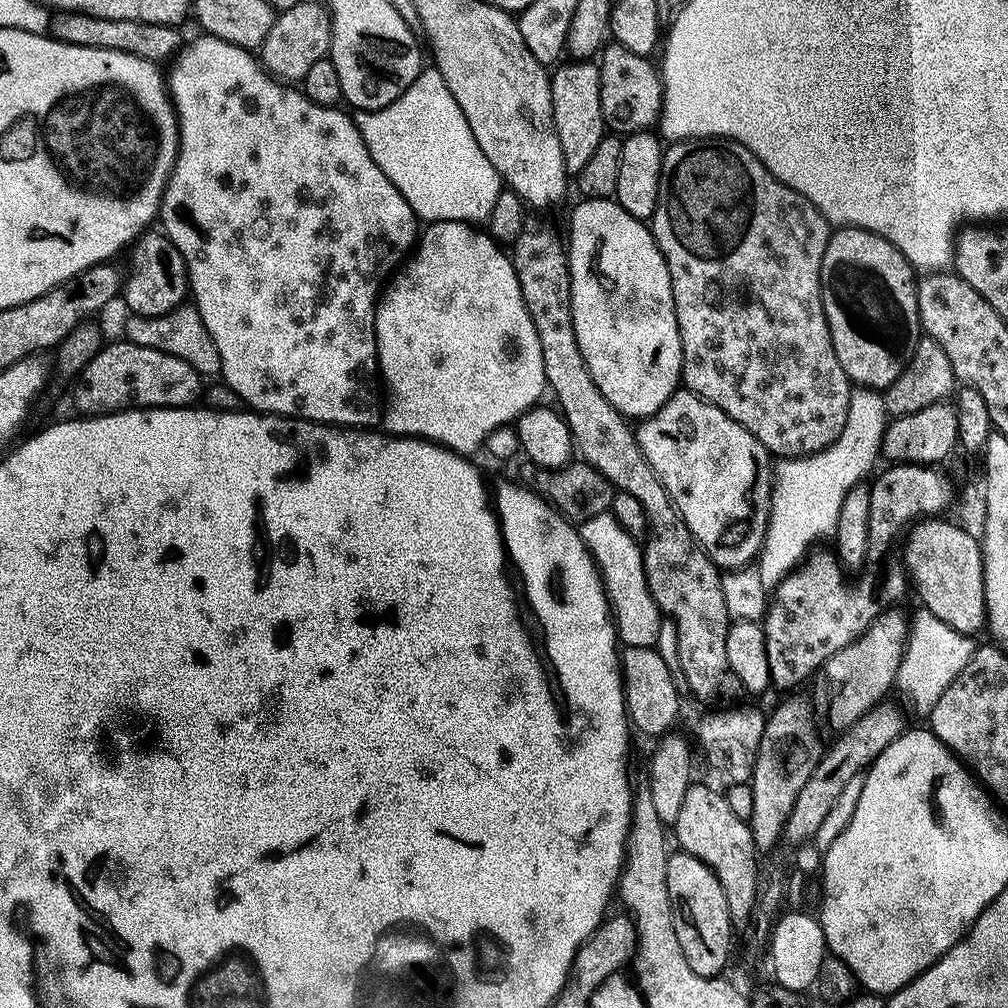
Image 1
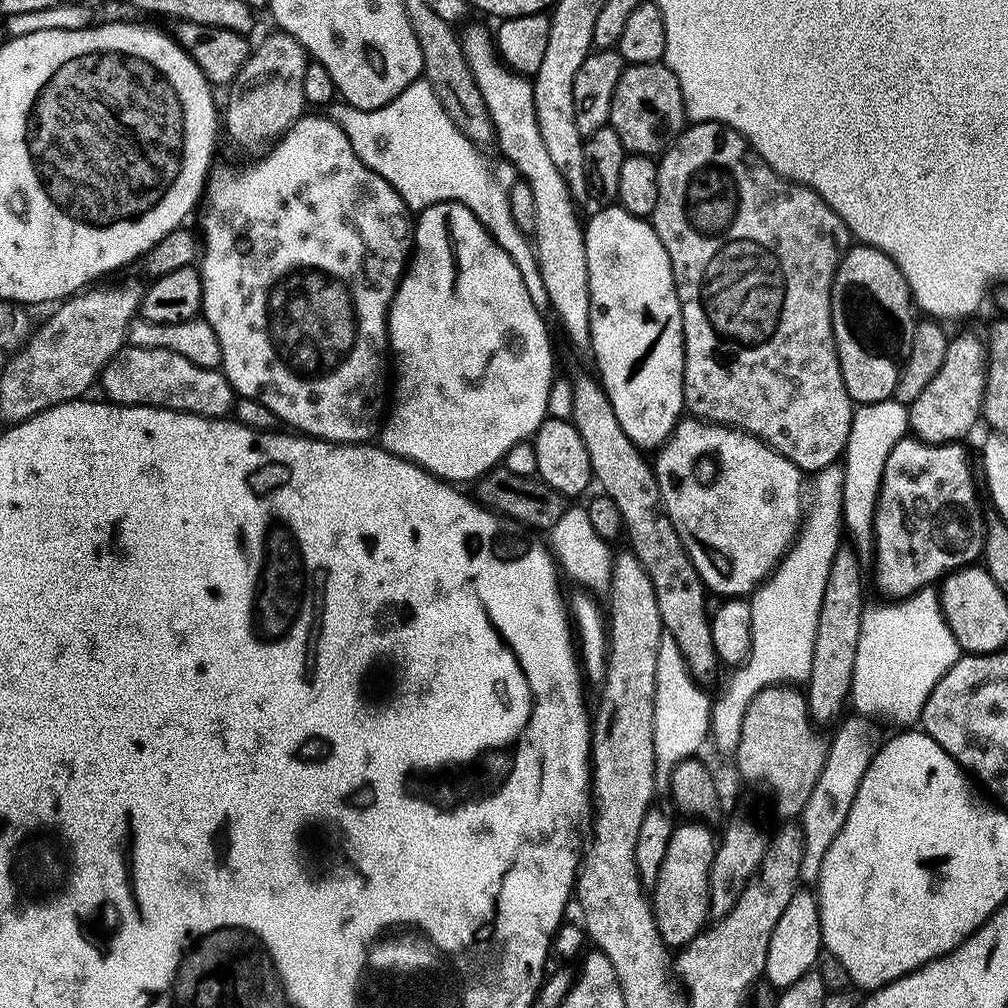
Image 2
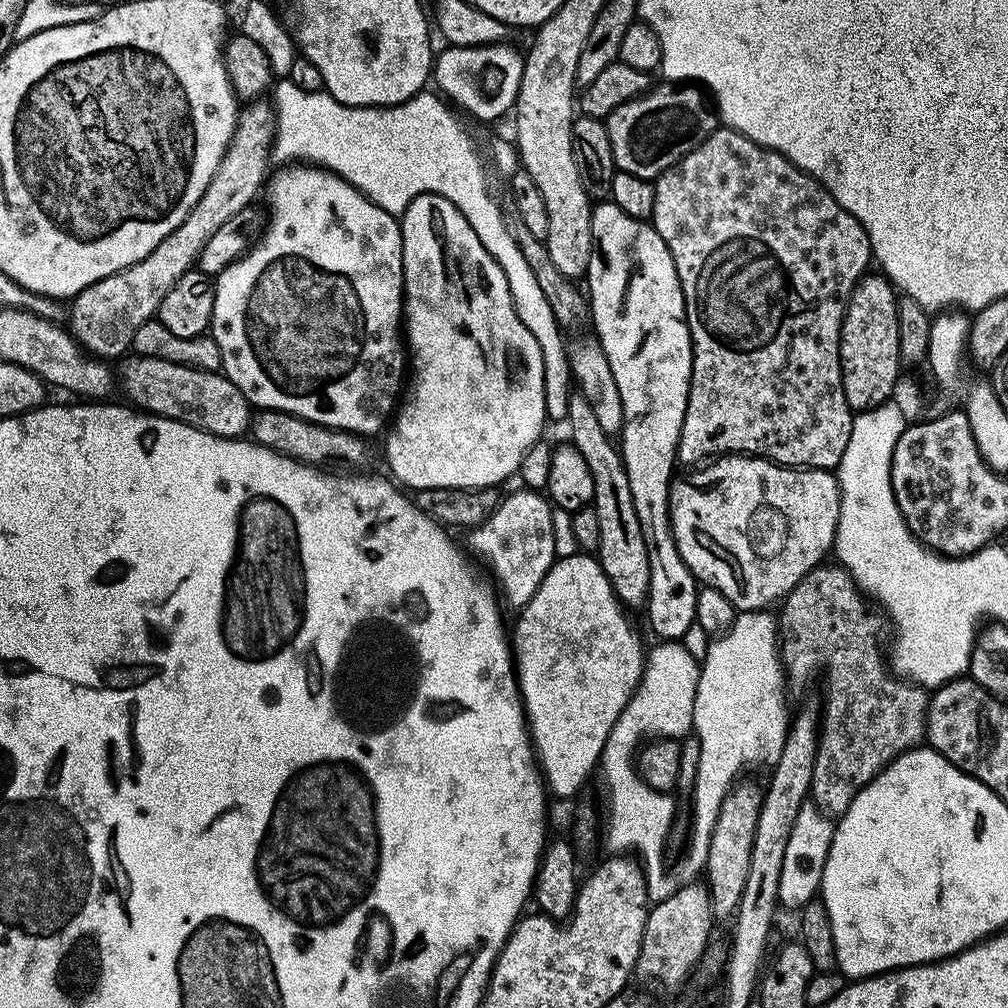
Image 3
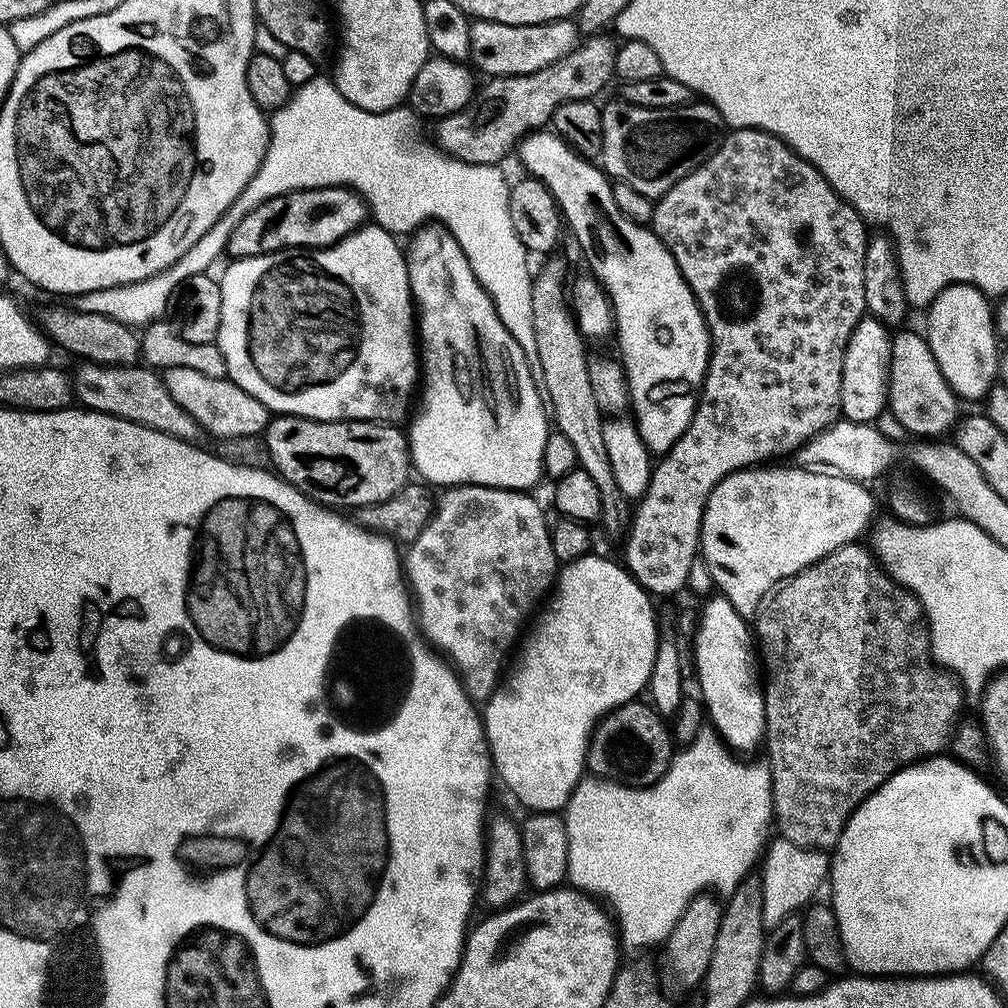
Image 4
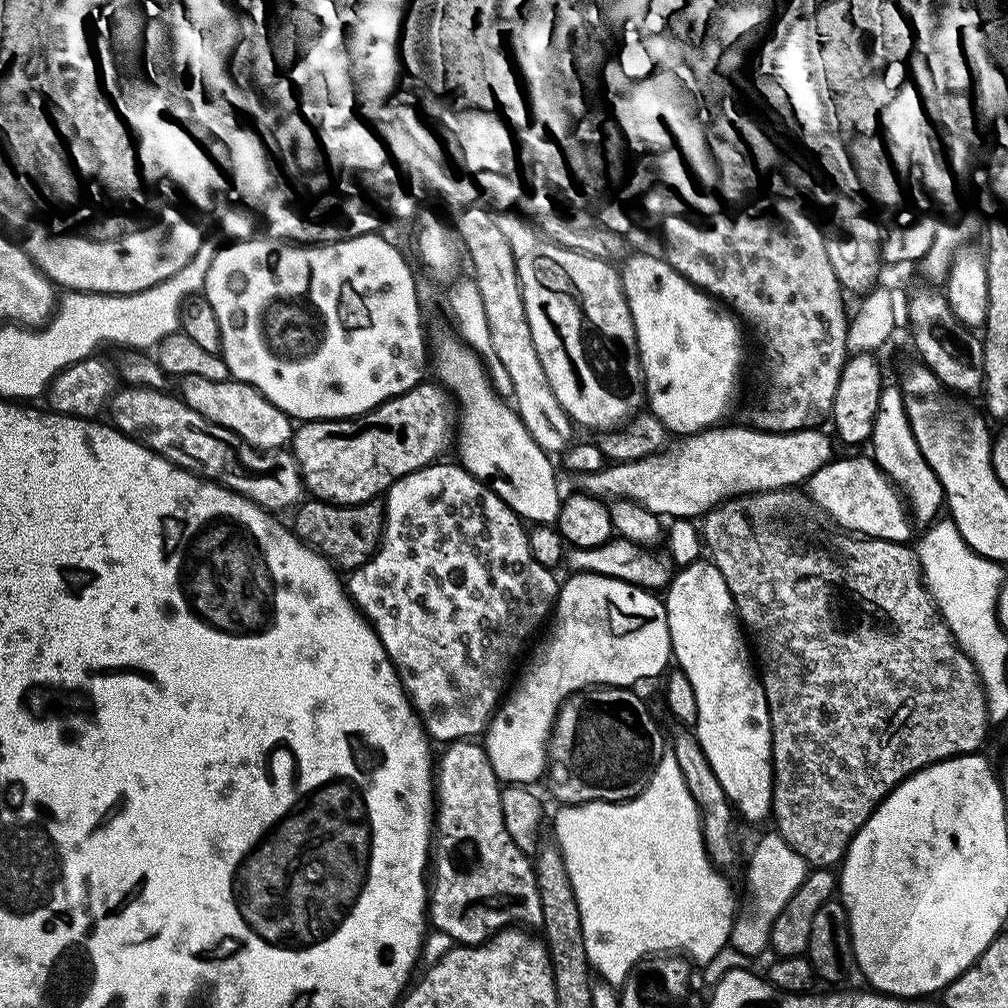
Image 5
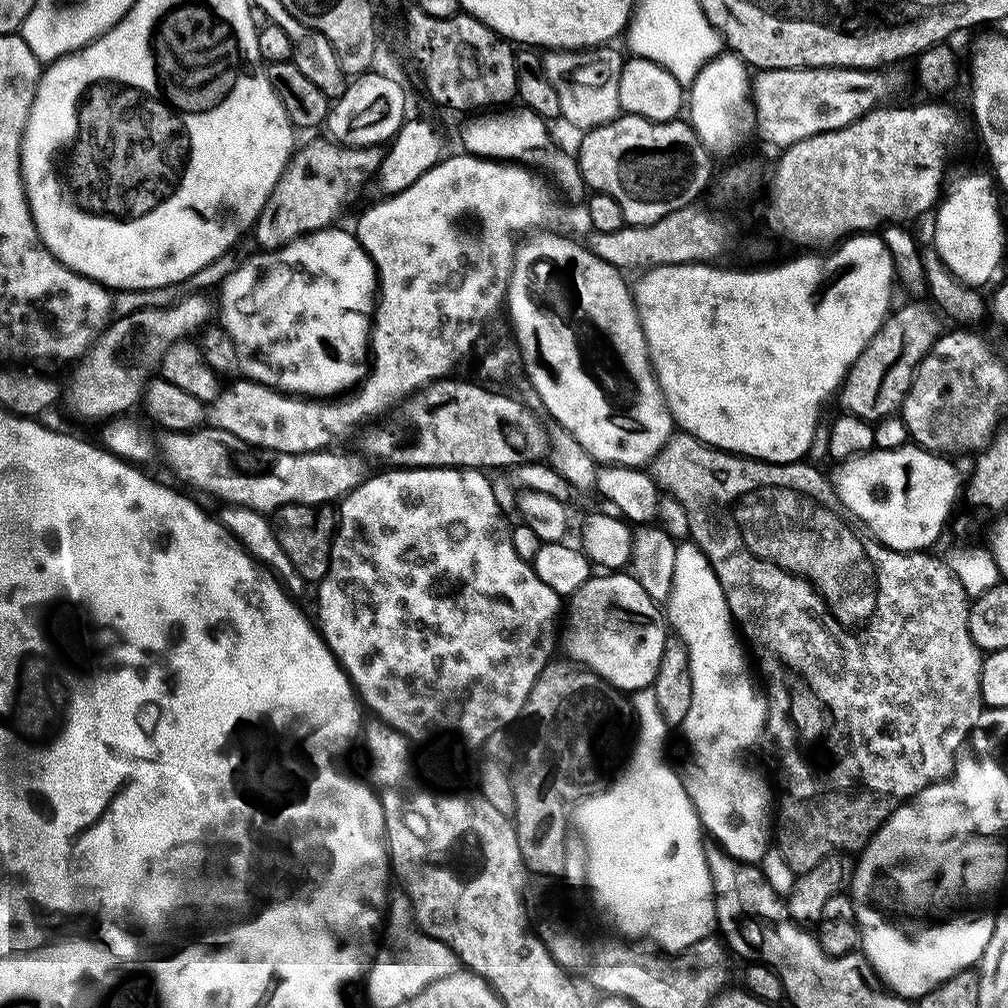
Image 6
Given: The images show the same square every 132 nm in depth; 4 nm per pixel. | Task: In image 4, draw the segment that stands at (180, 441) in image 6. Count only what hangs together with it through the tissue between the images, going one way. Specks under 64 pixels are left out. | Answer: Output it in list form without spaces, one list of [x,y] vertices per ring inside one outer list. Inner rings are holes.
[[[117,364],[79,365],[76,376],[74,372],[74,396],[89,412],[101,412],[129,420],[142,426],[150,426],[159,432],[168,432],[179,440],[199,441],[202,430],[174,398],[170,398],[170,390],[166,390],[159,371],[147,366],[129,366],[123,368]]]

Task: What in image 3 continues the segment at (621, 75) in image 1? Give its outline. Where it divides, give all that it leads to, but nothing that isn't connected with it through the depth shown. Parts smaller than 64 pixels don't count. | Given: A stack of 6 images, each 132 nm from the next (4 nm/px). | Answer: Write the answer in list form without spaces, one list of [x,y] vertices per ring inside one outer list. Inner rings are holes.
[[[688,82],[663,83],[660,85],[657,83],[647,92],[641,93],[632,100],[622,102],[606,117],[615,167],[626,174],[634,174],[638,178],[653,182],[664,172],[675,168],[682,157],[690,154],[690,150],[706,142],[706,138],[710,138],[710,134],[718,126],[717,109],[713,101],[699,87]]]

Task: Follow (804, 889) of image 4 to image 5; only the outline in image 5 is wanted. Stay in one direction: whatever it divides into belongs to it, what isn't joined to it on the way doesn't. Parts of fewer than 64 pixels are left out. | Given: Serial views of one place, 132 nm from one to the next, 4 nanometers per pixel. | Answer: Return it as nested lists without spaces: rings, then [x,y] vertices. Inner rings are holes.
[[[769,830],[760,841],[752,848],[748,856],[748,909],[741,911],[736,919],[732,921],[731,947],[737,948],[744,956],[760,956],[770,948],[772,938],[772,927],[774,918],[782,914],[782,906],[794,898],[798,886],[808,876],[810,866],[782,838],[780,833]]]

